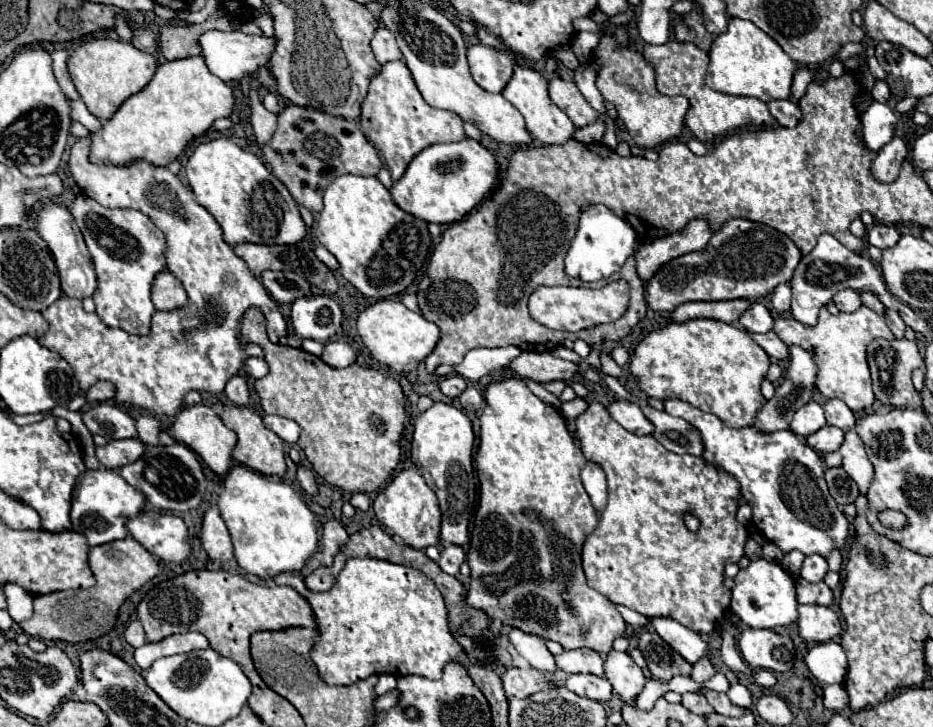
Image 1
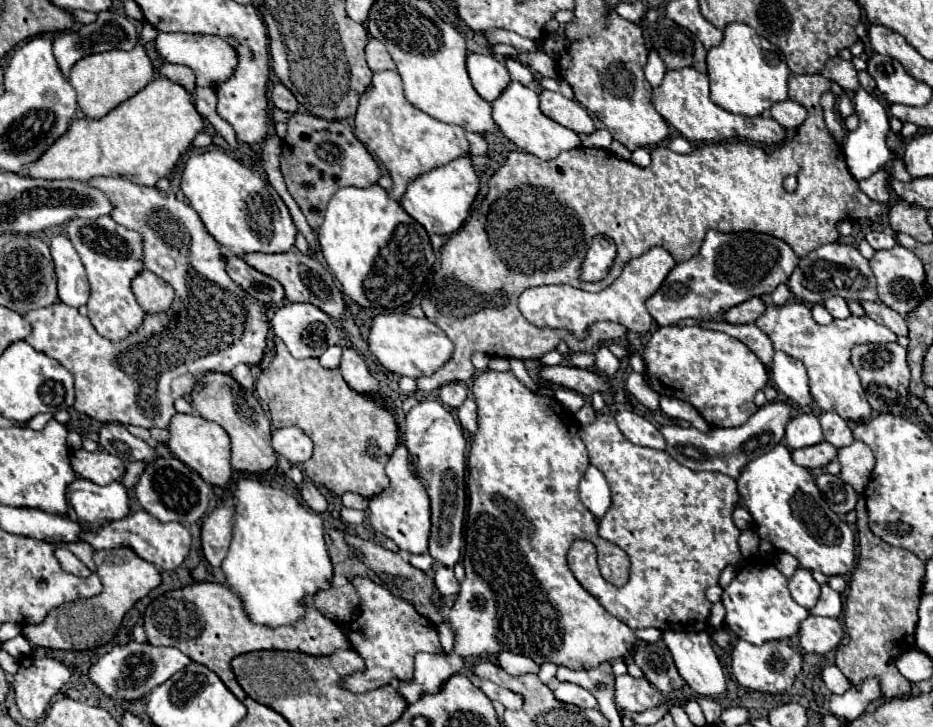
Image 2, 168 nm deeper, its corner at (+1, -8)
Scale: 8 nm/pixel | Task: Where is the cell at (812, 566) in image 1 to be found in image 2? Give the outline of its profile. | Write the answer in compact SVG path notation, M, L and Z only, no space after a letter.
M806 568L796 570L796 574L788 582L788 588L792 598L806 610L810 610L820 596L820 584L812 578L812 572Z

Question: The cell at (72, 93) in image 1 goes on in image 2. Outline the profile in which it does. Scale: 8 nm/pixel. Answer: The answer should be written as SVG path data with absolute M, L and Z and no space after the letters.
M108 10L108 12L100 12L98 14L98 20L94 24L82 24L82 26L74 26L72 30L66 30L62 34L56 36L54 40L54 56L56 56L56 62L58 62L58 68L60 72L64 74L64 78L68 76L70 68L84 56L90 56L94 54L96 50L98 52L106 52L106 50L112 50L112 48L118 48L118 50L132 50L134 46L138 44L138 32L134 28L134 24L120 12L114 12L114 10Z

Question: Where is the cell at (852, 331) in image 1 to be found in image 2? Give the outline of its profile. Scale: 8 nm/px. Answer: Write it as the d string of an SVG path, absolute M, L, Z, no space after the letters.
M792 302L782 308L772 306L756 320L756 324L770 336L774 350L782 350L804 364L808 372L810 396L820 406L820 410L826 410L826 412L832 410L840 414L844 420L852 420L852 422L858 422L870 416L872 410L866 400L860 378L850 362L850 352L858 344L896 342L896 334L892 334L892 330L876 324L868 316L862 316L862 318L850 316L846 320L834 320L828 326L820 326L812 318L810 306L804 306L800 302Z

